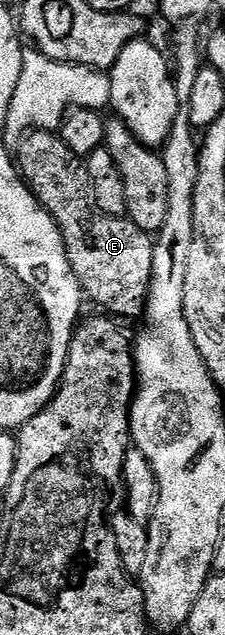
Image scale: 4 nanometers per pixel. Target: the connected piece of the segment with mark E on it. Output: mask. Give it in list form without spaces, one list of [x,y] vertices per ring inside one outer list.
[[[35,130],[23,136],[16,144],[16,163],[20,175],[30,187],[30,191],[41,202],[42,207],[49,212],[50,217],[58,223],[58,229],[62,231],[62,241],[66,244],[70,265],[83,293],[89,299],[91,296],[102,307],[99,309],[105,310],[115,317],[141,317],[145,313],[147,301],[150,299],[150,283],[154,274],[155,241],[152,239],[151,233],[145,232],[128,218],[96,214],[90,194],[88,170],[83,157],[70,150],[63,142],[61,135]]]

